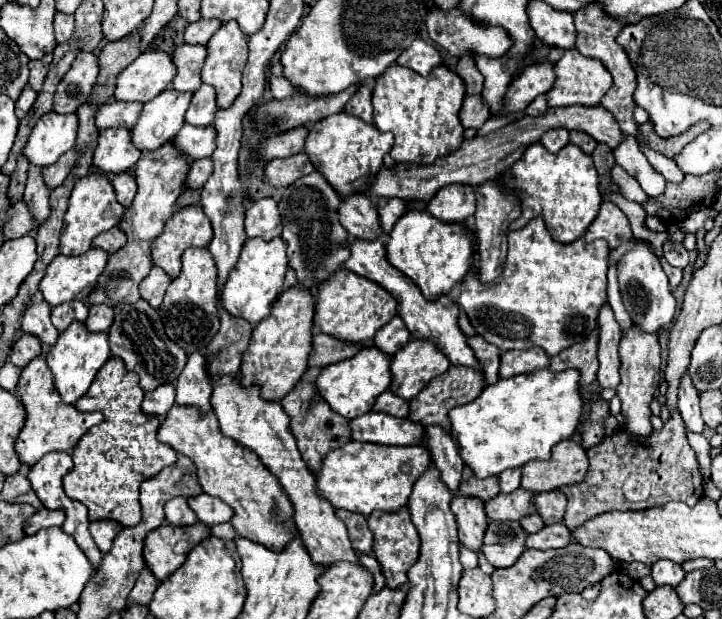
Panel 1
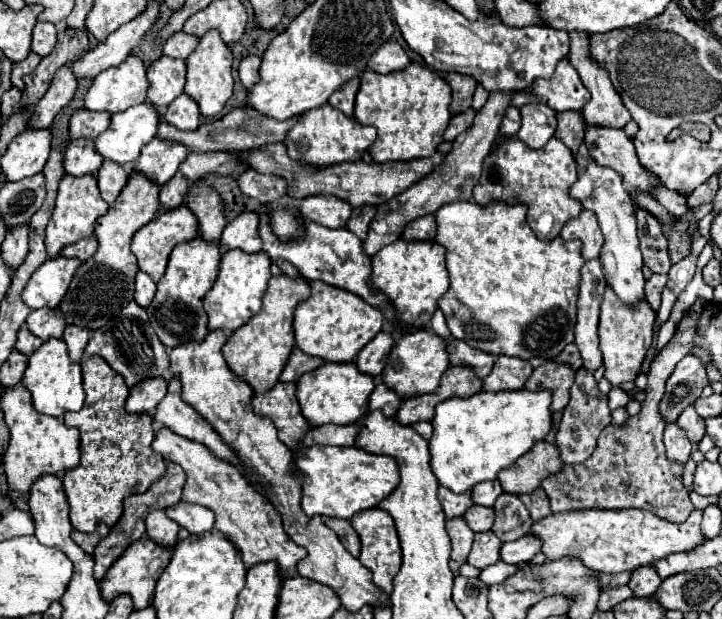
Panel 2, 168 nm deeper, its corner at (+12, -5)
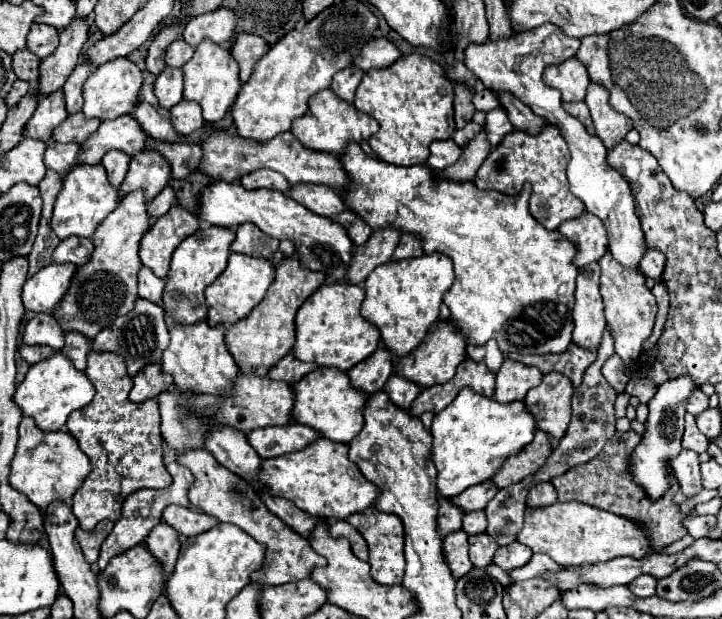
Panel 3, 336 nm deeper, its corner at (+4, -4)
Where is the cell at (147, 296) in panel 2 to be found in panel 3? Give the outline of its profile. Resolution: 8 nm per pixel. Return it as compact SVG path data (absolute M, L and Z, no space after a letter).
M142 267L138 273L138 295L142 299L158 303L162 299L162 291L164 291L164 279L158 279L148 267Z

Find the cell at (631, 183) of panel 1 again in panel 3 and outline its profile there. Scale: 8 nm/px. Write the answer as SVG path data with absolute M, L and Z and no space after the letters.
M648 249L646 255L644 255L644 261L640 261L640 271L646 277L652 277L656 281L662 279L664 267L666 267L666 255L658 249Z

